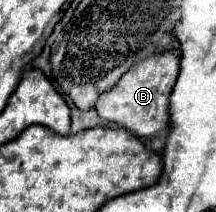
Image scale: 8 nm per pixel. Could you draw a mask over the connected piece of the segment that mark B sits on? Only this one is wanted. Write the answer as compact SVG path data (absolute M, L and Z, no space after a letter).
M172 52L154 54L134 64L112 88L102 92L96 102L96 112L102 120L130 130L134 136L154 136L164 130L170 122L170 94L178 78L180 60Z

